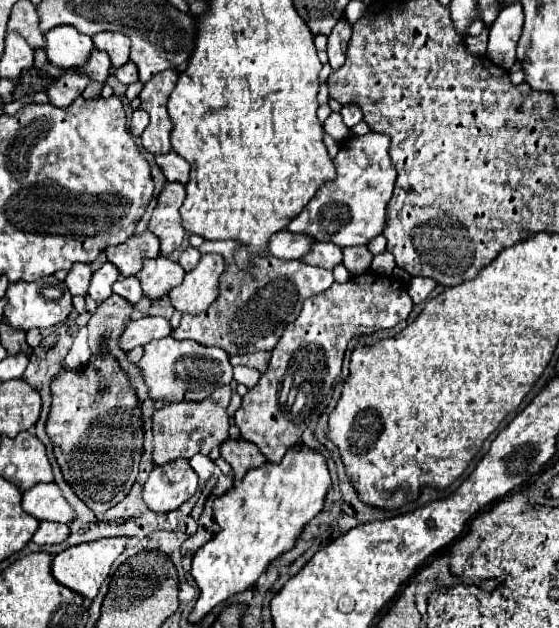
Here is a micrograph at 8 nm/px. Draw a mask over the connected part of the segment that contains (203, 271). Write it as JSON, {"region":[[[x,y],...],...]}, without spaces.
{"region":[[[217,253],[201,255],[201,261],[193,271],[189,271],[179,287],[169,291],[171,303],[181,313],[201,313],[217,297],[217,283],[225,263]]]}

